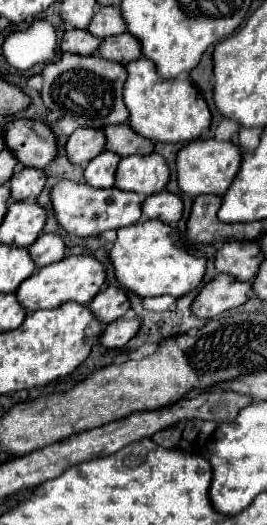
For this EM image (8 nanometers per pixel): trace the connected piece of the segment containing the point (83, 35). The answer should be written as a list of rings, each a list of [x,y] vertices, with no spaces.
[[[67,29],[61,41],[61,51],[69,51],[69,53],[77,53],[77,55],[89,55],[95,53],[99,47],[101,39],[89,35],[89,31],[85,29]]]

